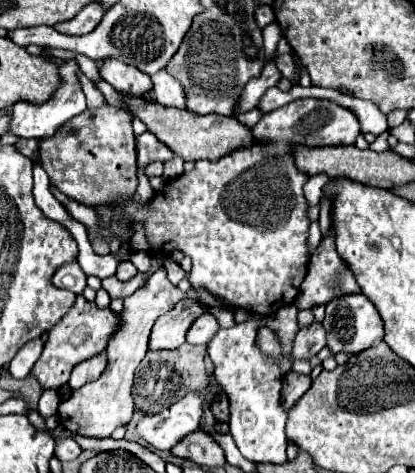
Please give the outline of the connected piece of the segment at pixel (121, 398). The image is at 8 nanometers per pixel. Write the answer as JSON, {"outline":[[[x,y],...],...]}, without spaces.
{"outline":[[[162,267],[146,281],[146,285],[142,285],[140,289],[136,289],[132,295],[128,295],[124,299],[124,309],[120,313],[120,327],[106,347],[108,365],[96,381],[82,385],[80,389],[76,389],[70,395],[70,399],[66,399],[58,405],[58,415],[62,417],[60,419],[62,427],[66,427],[74,433],[86,435],[86,437],[102,439],[102,437],[110,437],[110,433],[118,425],[126,425],[130,421],[130,417],[134,413],[134,401],[130,395],[132,385],[134,385],[134,371],[144,357],[144,349],[148,345],[148,333],[150,333],[152,325],[156,323],[156,319],[162,317],[164,313],[168,313],[184,297],[198,301],[196,293],[186,295],[176,285],[172,285],[168,281],[166,269]]]}

